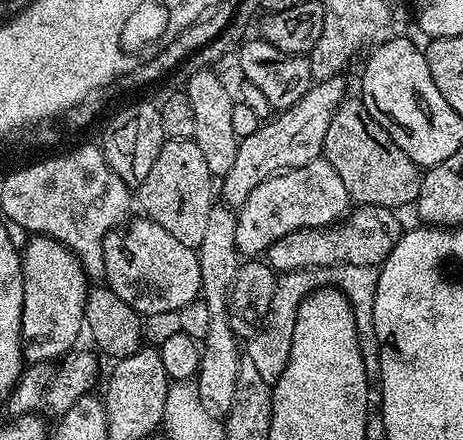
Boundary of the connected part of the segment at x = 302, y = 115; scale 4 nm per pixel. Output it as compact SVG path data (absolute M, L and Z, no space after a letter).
M335 77L317 82L293 107L279 112L271 121L261 125L256 132L240 140L234 165L230 165L230 173L222 177L223 202L227 206L238 209L246 201L246 197L250 197L250 189L258 189L262 181L282 171L290 171L294 167L301 167L321 158L326 141L326 129L330 129L334 113L346 98L342 80L343 78Z

